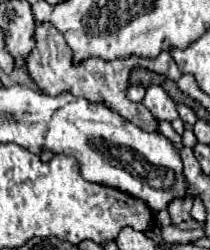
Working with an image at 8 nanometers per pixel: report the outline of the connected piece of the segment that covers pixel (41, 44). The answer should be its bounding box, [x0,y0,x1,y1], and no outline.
[26,22,182,132]

